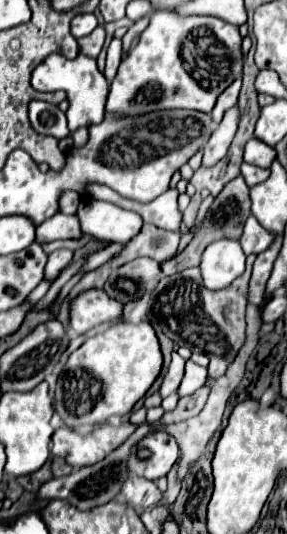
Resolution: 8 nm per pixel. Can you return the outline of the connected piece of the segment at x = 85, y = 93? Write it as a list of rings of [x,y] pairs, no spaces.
[[[51,54],[47,58],[47,62],[41,62],[41,66],[33,72],[31,84],[39,92],[63,90],[67,94],[69,110],[65,114],[67,114],[67,122],[69,122],[69,130],[71,132],[75,132],[81,126],[99,124],[103,120],[109,84],[105,80],[105,76],[99,72],[97,62],[93,58],[89,58],[85,54],[79,54],[75,60],[69,60],[69,58],[61,56],[61,54]]]

